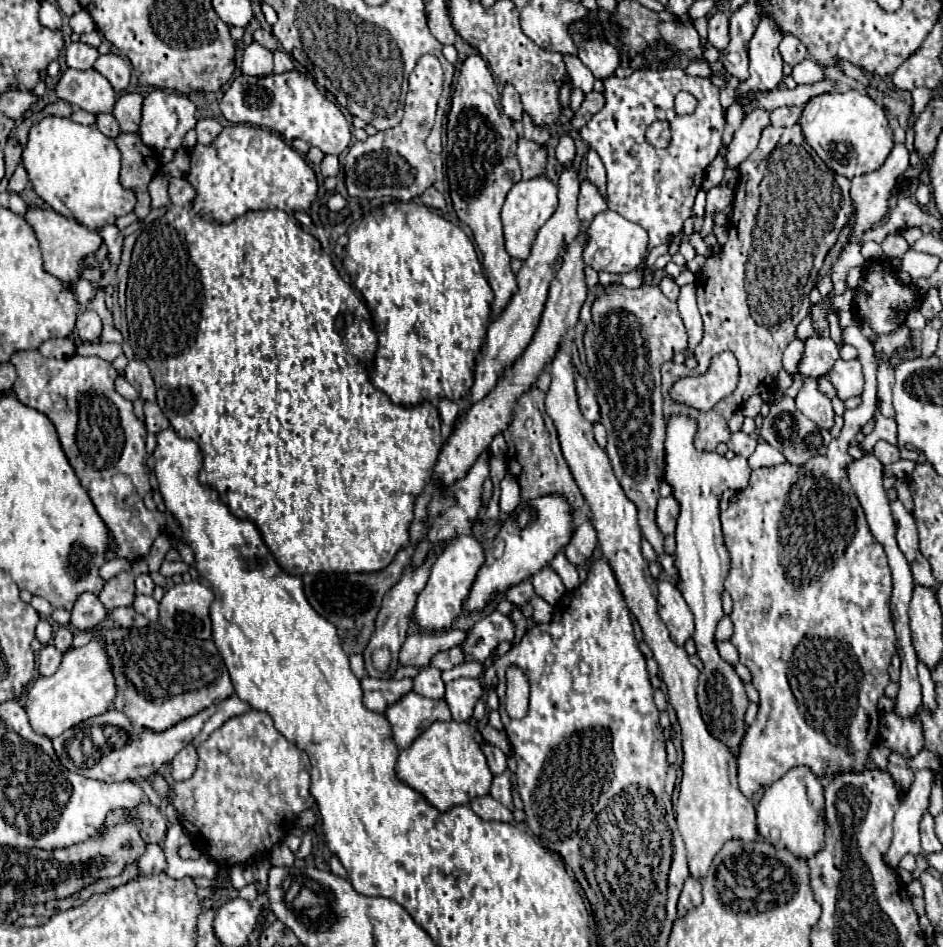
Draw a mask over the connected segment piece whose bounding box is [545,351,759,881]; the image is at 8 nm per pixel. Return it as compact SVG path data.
M559 351L559 355L555 355L551 363L551 377L553 381L545 397L545 409L549 417L555 421L561 449L573 473L573 479L591 507L593 527L597 531L603 557L611 565L617 585L621 589L621 595L627 607L631 609L631 613L635 615L635 619L639 621L645 643L651 647L653 657L659 663L661 679L667 685L669 703L673 705L679 725L681 725L683 779L681 779L679 799L675 805L675 815L677 815L677 829L687 845L689 873L693 879L701 881L707 875L715 855L721 851L725 841L741 839L743 843L751 843L759 837L759 833L755 831L755 807L743 793L733 789L731 773L729 773L729 765L731 765L729 761L733 759L733 755L731 751L727 751L727 747L723 747L723 743L719 743L707 731L699 715L699 707L695 699L695 683L699 677L699 669L689 663L685 649L675 645L665 623L661 621L657 613L655 579L651 579L649 565L641 555L641 529L637 523L637 509L627 499L617 477L613 475L611 461L605 449L601 449L597 441L593 439L593 425L579 411L575 381L573 381L573 363L565 351Z

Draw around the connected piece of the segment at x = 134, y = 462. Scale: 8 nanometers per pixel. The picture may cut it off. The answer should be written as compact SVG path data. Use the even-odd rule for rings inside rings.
M17 351L11 355L11 363L17 369L17 381L13 383L13 393L17 395L17 399L27 405L33 407L41 413L45 413L51 423L57 429L61 447L75 471L75 475L79 477L81 485L87 489L99 517L103 519L105 527L109 529L109 539L111 539L111 547L105 553L105 559L127 559L127 561L135 561L139 557L145 557L155 541L155 537L161 533L161 529L175 529L175 519L169 513L149 513L149 521L147 517L147 509L143 505L143 497L151 491L149 485L149 469L147 469L147 453L145 453L145 435L147 429L145 425L135 417L133 413L133 405L131 401L127 401L125 397L121 397L115 391L115 377L117 371L111 367L111 363L99 359L99 357L81 357L81 355L73 355L69 359L53 359L53 357L41 357L39 351ZM71 417L77 417L77 429L75 435L71 433ZM123 473L127 477L131 477L133 485L135 485L135 493L137 493L137 503L133 507L133 501L127 499L117 499L115 497L115 487L113 487L113 475Z

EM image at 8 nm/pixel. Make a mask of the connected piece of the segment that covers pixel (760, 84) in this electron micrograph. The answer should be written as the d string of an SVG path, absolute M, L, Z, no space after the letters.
M763 13L759 17L759 25L757 25L757 31L753 33L753 39L749 41L751 77L739 85L741 97L745 97L745 93L751 89L761 89L761 91L775 89L777 83L781 81L783 59L777 49L781 37L783 37L783 31L777 27L771 15Z

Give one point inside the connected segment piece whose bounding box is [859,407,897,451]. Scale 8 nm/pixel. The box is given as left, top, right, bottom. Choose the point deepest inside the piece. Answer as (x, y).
(885, 428)

